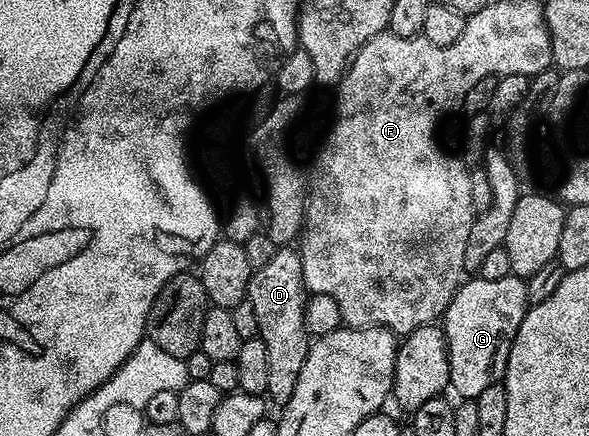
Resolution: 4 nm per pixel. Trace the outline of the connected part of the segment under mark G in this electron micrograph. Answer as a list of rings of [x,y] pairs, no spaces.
[[[513,274],[505,276],[504,278],[496,278],[495,280],[470,278],[459,288],[458,293],[452,298],[452,302],[446,307],[446,315],[444,317],[444,331],[446,333],[446,345],[448,346],[448,358],[450,359],[450,388],[453,391],[458,391],[460,394],[459,397],[477,398],[480,394],[484,394],[484,390],[488,390],[488,386],[499,383],[505,377],[508,354],[512,350],[512,342],[516,338],[516,330],[520,330],[520,322],[526,317],[527,307],[526,280],[523,277]]]

